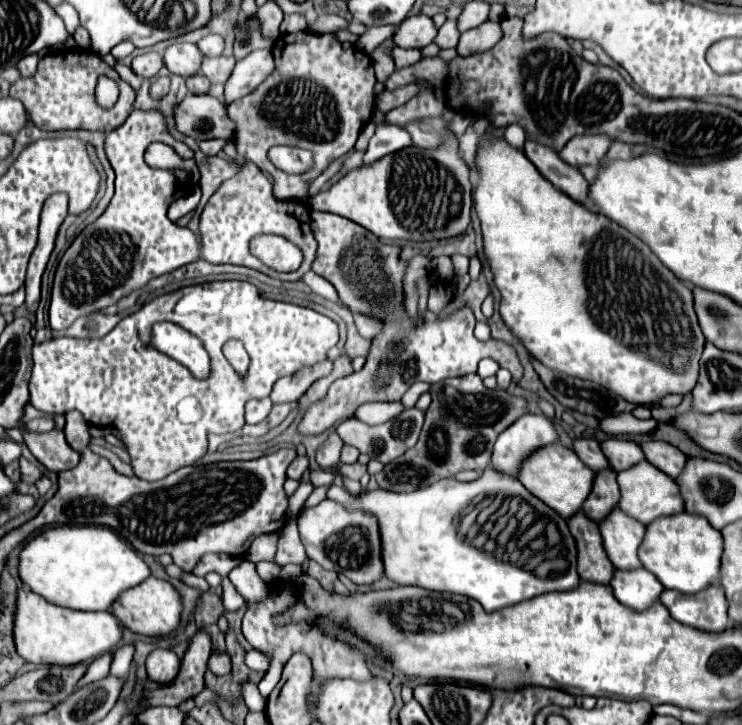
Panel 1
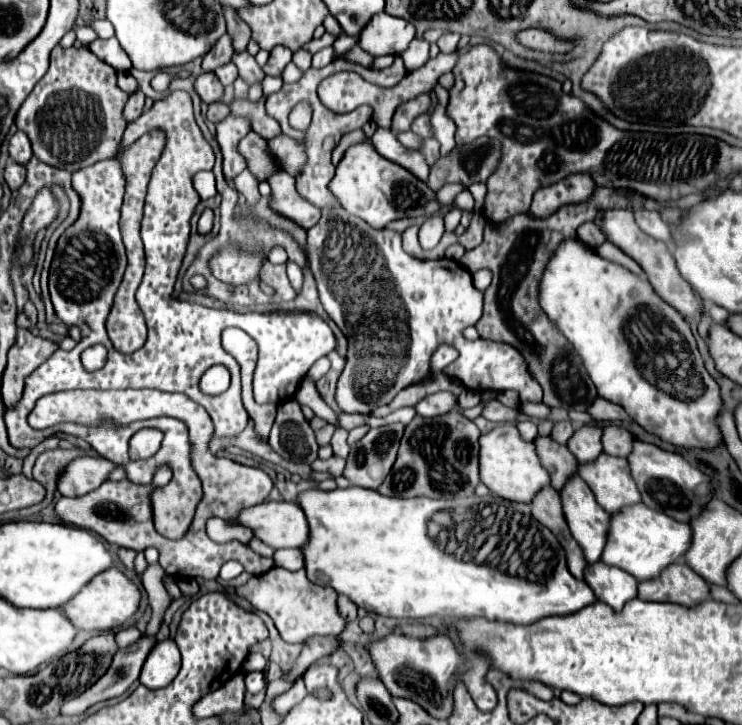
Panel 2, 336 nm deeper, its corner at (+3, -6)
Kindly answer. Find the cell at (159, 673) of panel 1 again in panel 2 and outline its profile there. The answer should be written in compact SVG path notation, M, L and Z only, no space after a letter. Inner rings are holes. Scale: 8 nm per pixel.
M171 638L157 642L145 660L139 682L147 688L165 688L177 676L179 668L181 668L181 654L177 644Z

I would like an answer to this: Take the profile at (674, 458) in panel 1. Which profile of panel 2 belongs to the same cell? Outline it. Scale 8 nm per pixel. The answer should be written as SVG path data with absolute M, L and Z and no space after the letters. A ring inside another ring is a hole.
M605 426L603 428L603 452L609 456L627 458L633 448L633 436L619 426Z

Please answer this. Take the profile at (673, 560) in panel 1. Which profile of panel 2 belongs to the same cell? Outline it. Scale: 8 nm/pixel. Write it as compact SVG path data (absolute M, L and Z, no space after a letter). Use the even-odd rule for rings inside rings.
M631 506L623 514L613 514L611 522L611 542L603 550L603 562L609 566L619 566L633 574L639 582L659 578L661 572L683 558L691 548L691 526L685 522L675 522L663 512L655 512L649 506Z

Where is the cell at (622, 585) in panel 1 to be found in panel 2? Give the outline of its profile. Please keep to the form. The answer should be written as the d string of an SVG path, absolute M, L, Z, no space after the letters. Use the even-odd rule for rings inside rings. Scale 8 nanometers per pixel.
M605 562L589 564L585 582L595 592L597 600L609 604L617 612L625 606L625 602L637 596L639 586L639 582L629 572L617 566L607 566Z

